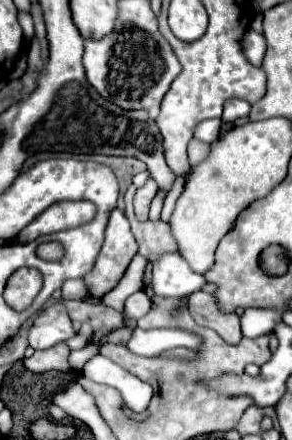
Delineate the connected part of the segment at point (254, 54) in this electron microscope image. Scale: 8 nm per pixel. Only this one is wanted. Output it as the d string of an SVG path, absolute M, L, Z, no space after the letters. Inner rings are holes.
M248 29L244 39L242 39L242 47L244 47L244 53L248 57L248 61L256 67L262 67L262 61L264 61L264 54L266 51L266 41L263 35L256 33L254 29Z

